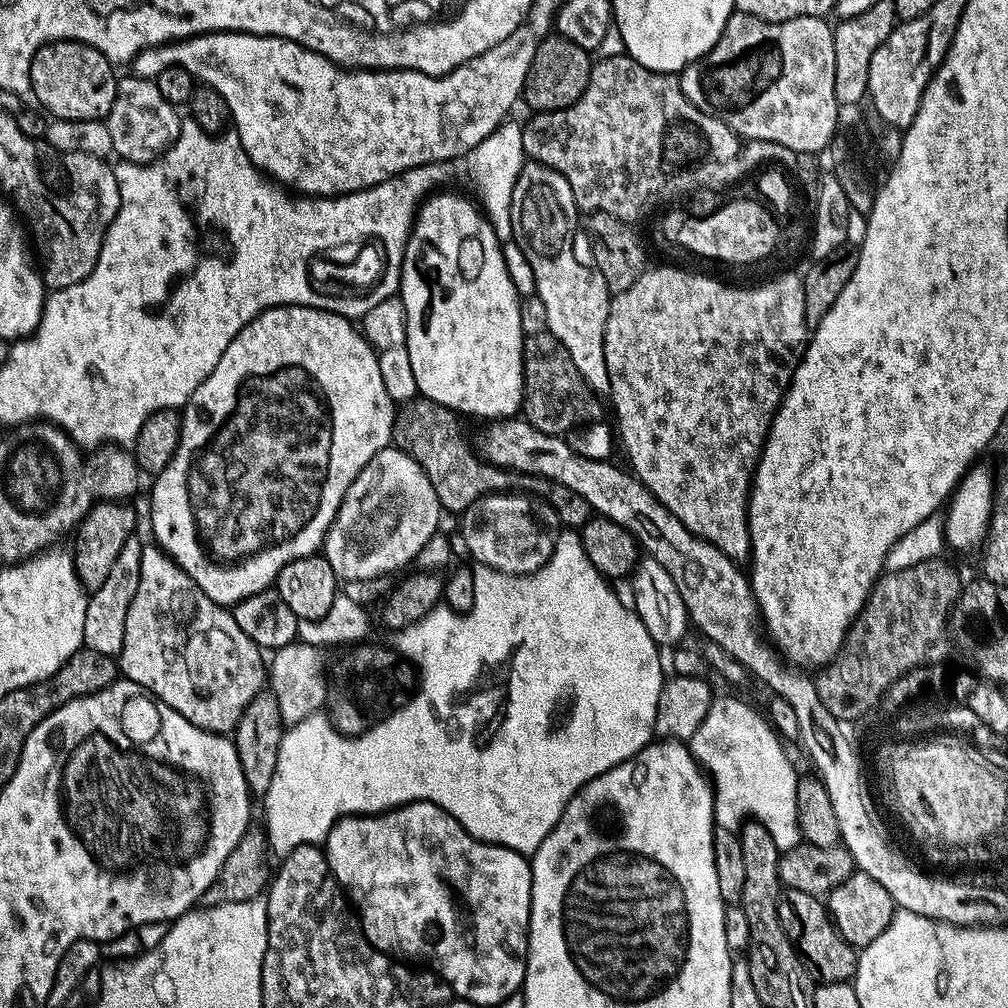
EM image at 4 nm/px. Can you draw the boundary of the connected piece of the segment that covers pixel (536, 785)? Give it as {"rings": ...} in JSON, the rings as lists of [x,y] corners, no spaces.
{"rings":[[[576,530],[561,531],[556,539],[552,556],[537,572],[525,576],[511,576],[493,568],[477,567],[474,571],[474,604],[468,612],[456,612],[447,606],[438,606],[426,618],[414,626],[403,629],[395,647],[405,661],[418,669],[418,687],[404,707],[385,715],[373,728],[361,736],[343,736],[328,720],[327,715],[307,716],[302,722],[291,725],[285,731],[278,750],[278,770],[274,770],[274,782],[262,797],[264,804],[263,827],[268,834],[268,847],[277,857],[283,858],[303,844],[323,845],[328,831],[341,816],[362,816],[386,812],[415,800],[428,800],[451,814],[462,827],[475,838],[488,844],[500,844],[515,852],[531,854],[554,830],[558,818],[566,810],[570,798],[583,784],[598,778],[606,770],[618,766],[638,754],[653,739],[659,695],[662,694],[666,674],[660,665],[661,649],[650,638],[646,626],[636,617],[627,603],[623,604],[612,593],[609,581],[586,558],[586,550]]]}

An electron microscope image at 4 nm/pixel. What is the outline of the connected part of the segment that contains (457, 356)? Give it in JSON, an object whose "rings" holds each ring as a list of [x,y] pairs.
{"rings":[[[440,190],[429,195],[420,205],[416,213],[416,223],[408,234],[405,254],[401,259],[401,276],[398,295],[406,306],[406,347],[410,354],[410,366],[414,369],[416,391],[428,400],[438,402],[452,409],[457,414],[468,416],[488,416],[484,418],[512,418],[521,411],[524,403],[524,371],[522,370],[522,350],[524,349],[524,331],[522,322],[518,322],[521,296],[514,290],[514,282],[510,282],[510,274],[506,274],[506,262],[502,258],[502,241],[494,234],[492,224],[487,216],[471,199],[459,196],[452,190]]]}

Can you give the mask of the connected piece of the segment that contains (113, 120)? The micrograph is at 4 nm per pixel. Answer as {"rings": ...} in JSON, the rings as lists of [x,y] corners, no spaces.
{"rings":[[[125,75],[116,85],[114,106],[106,123],[110,130],[112,150],[121,161],[129,164],[151,164],[180,137],[182,116],[179,116],[177,105],[166,102],[158,91],[155,80],[141,76]]]}

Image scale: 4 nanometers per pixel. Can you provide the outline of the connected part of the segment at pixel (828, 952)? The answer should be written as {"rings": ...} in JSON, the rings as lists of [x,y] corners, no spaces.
{"rings":[[[784,888],[778,902],[778,922],[786,930],[786,938],[795,946],[804,964],[804,971],[820,984],[842,984],[856,975],[857,949],[842,938],[842,934],[832,923],[825,901],[819,896],[811,896],[802,890]]]}

